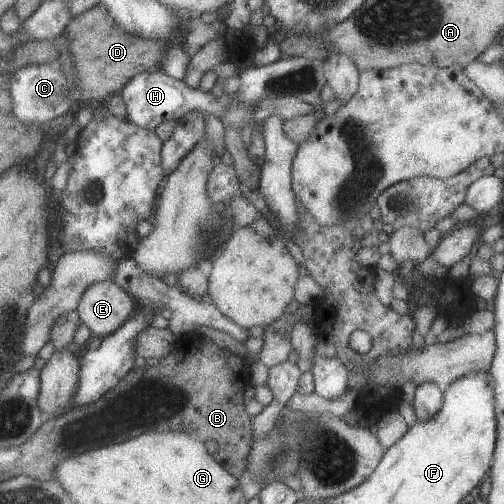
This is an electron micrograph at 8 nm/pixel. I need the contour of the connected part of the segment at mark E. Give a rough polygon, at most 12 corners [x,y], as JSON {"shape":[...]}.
{"shape":[[111,279],[91,283],[75,312],[106,337],[139,303]]}

